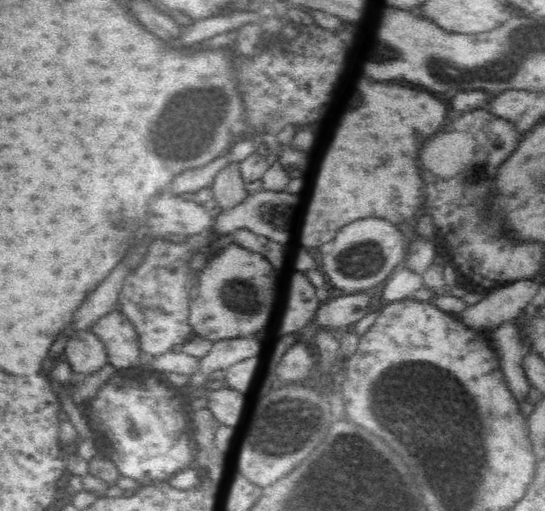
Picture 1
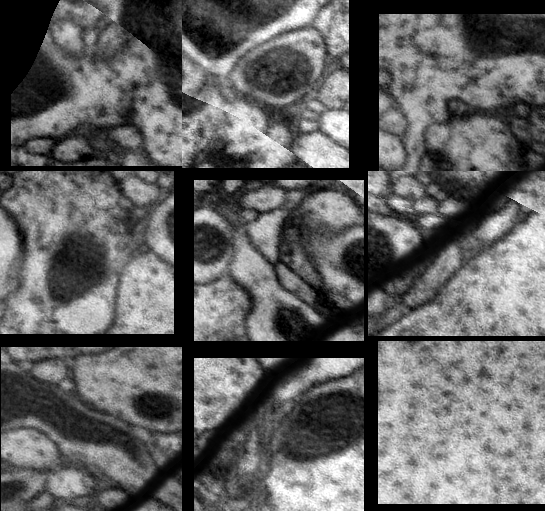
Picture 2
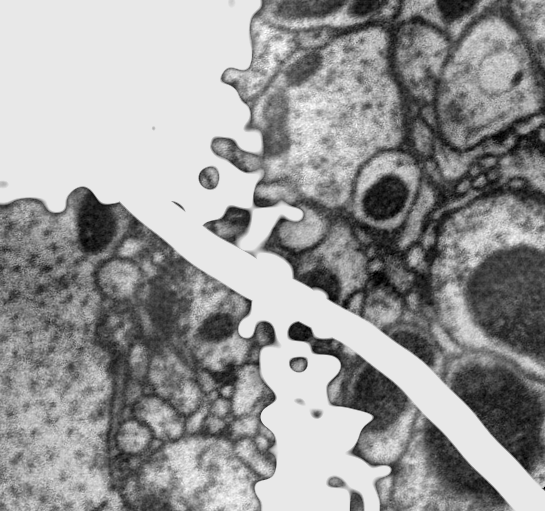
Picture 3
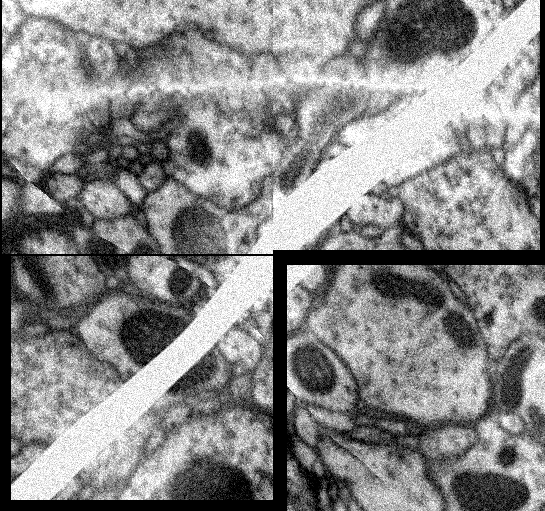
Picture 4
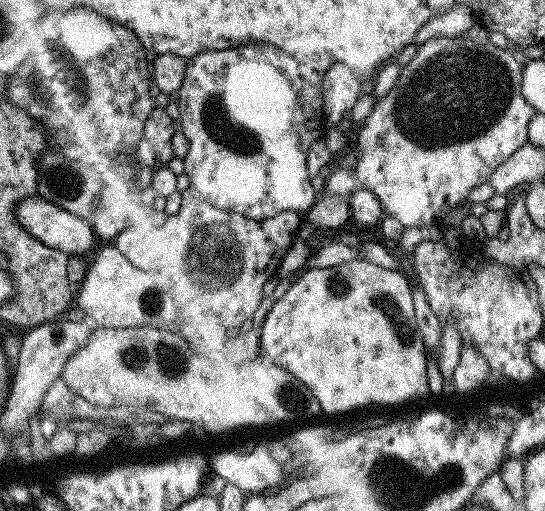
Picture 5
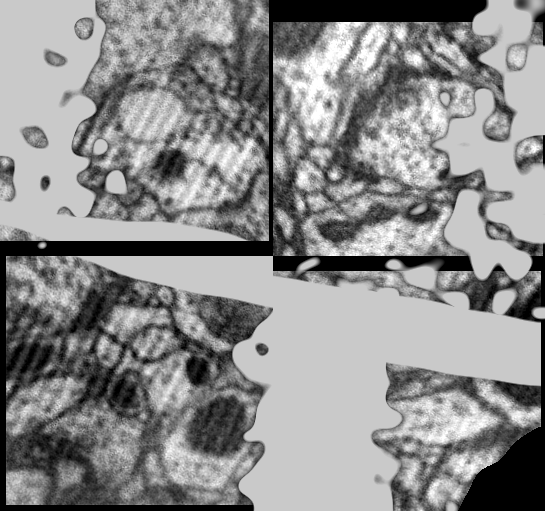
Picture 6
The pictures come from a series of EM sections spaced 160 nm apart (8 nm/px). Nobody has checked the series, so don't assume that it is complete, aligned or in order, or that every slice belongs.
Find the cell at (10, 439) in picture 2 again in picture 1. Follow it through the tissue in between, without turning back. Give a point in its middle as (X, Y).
(468, 8)

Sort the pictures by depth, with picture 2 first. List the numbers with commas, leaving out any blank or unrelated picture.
2, 1, 3, 4, 6, 5

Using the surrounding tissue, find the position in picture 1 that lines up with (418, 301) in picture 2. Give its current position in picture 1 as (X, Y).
(135, 240)

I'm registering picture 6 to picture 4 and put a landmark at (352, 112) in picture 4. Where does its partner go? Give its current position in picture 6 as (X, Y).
(287, 111)

